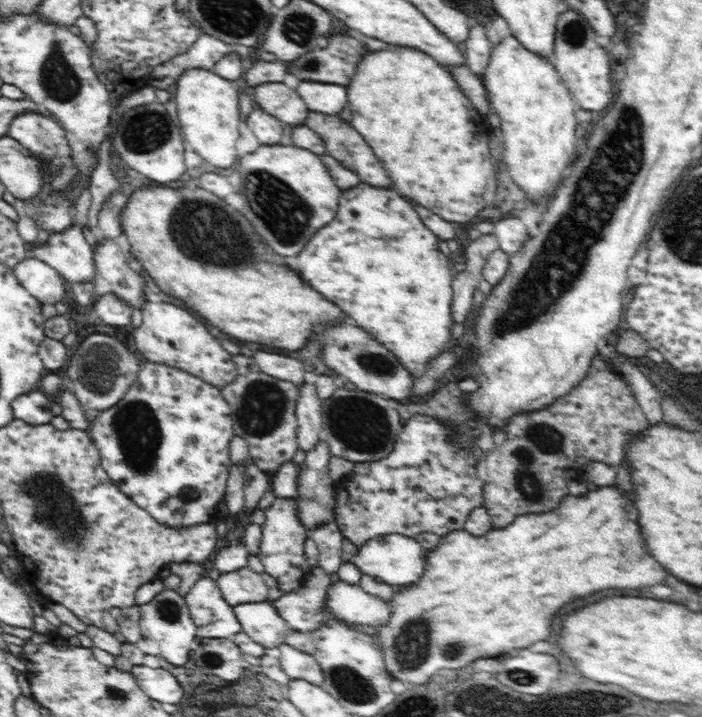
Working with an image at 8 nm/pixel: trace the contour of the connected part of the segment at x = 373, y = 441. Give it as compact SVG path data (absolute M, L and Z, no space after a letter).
M338 388L332 396L321 399L323 424L321 440L330 449L331 456L339 456L350 462L376 462L392 452L398 435L402 432L402 422L392 402L382 395Z

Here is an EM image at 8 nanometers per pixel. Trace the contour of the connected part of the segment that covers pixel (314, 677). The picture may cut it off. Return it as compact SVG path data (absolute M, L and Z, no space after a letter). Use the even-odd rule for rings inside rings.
M286 643L276 648L275 654L291 679L304 679L314 686L321 686L324 682L321 666L313 655L300 652Z

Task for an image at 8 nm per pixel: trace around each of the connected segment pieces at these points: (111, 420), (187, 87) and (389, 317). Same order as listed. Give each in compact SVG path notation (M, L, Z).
M143 360L144 368L138 372L138 380L132 383L124 398L110 408L100 412L90 426L90 438L96 444L100 452L100 464L108 472L110 480L140 508L144 508L156 523L169 526L170 528L188 528L194 524L206 524L214 522L218 518L216 511L217 504L225 498L226 485L229 477L229 468L232 465L230 461L230 442L234 435L233 420L231 417L231 405L222 396L222 391L217 386L206 383L204 380L165 364L158 364L152 361Z
M188 69L176 81L175 102L187 148L197 152L204 162L210 162L218 168L230 168L238 162L236 140L242 122L238 111L237 87L233 81L208 69Z
M368 183L357 184L352 190L340 194L336 218L320 228L304 250L296 255L298 270L302 278L342 308L350 318L356 320L360 328L370 332L374 339L380 340L398 360L412 372L418 380L424 376L425 364L442 351L455 344L451 343L450 331L452 296L451 284L455 276L453 259L447 252L442 254L438 240L429 228L424 226L416 210L408 200L404 200L392 188L376 188Z

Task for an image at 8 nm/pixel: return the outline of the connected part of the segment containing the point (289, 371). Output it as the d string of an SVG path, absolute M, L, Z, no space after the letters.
M256 352L254 360L258 362L260 371L266 375L288 381L298 387L306 382L307 373L304 372L304 364L300 360L280 354L270 354L270 352Z

